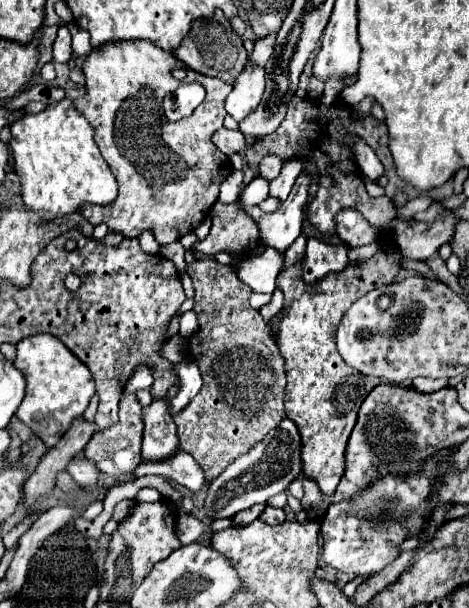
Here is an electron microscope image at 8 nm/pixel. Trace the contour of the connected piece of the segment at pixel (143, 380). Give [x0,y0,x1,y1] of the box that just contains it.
[126,371,152,395]

